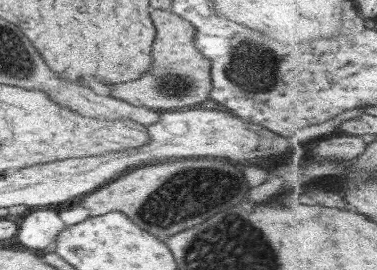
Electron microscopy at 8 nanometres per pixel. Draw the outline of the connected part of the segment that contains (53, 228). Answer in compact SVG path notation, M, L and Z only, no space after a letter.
M36 210L19 220L16 229L16 240L20 245L32 250L42 250L44 253L54 252L56 235L64 230L66 223L63 216L54 214L52 210Z

